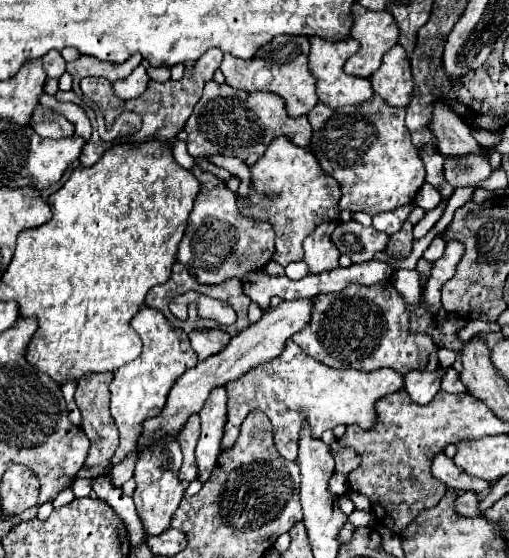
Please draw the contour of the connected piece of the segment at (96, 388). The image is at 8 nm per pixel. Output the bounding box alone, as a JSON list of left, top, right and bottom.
[75,374,117,478]

